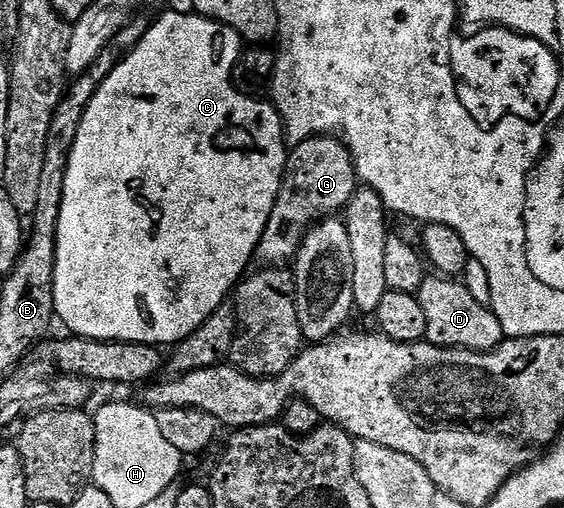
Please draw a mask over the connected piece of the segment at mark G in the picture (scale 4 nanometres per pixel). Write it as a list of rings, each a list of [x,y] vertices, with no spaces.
[[[336,135],[311,137],[288,149],[288,162],[284,164],[284,178],[280,180],[280,190],[274,203],[274,211],[270,211],[270,219],[266,223],[266,231],[256,248],[255,260],[264,267],[280,267],[291,262],[300,250],[305,233],[318,221],[323,221],[339,214],[352,196],[356,194],[358,178],[352,166],[352,156],[344,146],[343,140]]]

